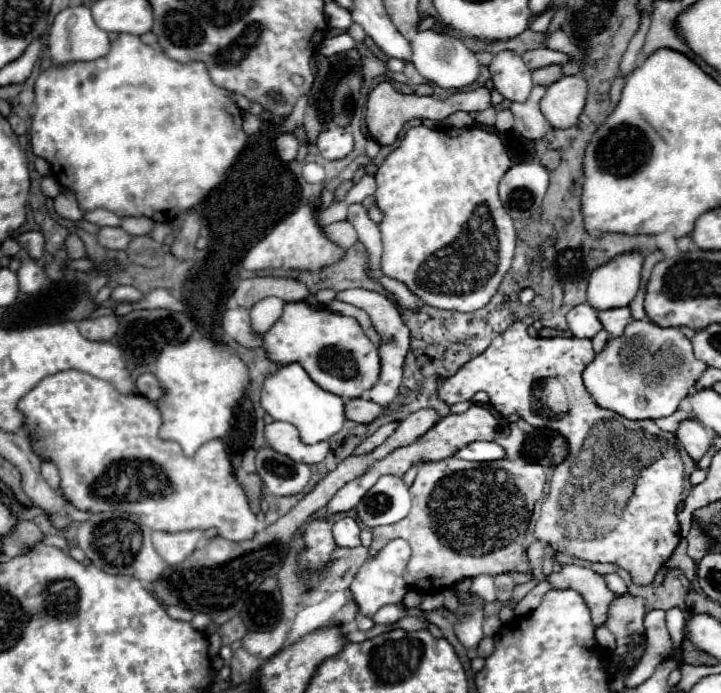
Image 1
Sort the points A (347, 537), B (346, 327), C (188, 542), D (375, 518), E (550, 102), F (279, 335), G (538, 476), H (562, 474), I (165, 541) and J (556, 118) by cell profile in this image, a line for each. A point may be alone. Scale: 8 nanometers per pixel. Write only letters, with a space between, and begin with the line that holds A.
A
B F
C I
D
E J
G
H

